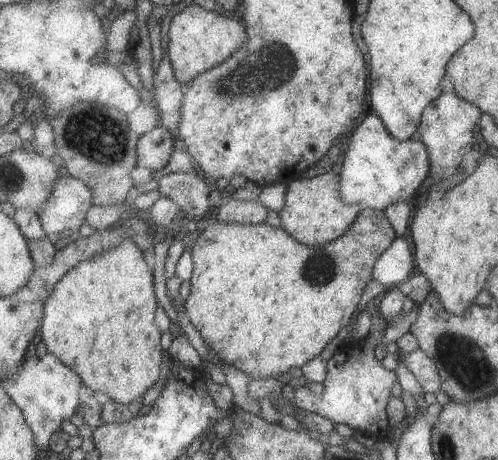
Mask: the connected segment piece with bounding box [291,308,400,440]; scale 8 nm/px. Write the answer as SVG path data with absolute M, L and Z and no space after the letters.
M379 310L371 316L372 326L369 340L365 339L367 346L355 350L341 350L339 360L331 364L331 372L323 382L323 392L316 394L309 389L308 384L296 387L291 402L299 409L320 414L334 424L346 424L353 429L365 430L373 434L377 440L388 438L389 428L388 404L391 388L399 383L396 371L387 370L387 364L381 364L375 358L375 347L382 342L383 334L388 322L386 316Z

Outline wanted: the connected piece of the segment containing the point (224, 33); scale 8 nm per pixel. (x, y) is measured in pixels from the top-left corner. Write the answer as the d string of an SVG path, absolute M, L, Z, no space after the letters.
M197 4L179 11L170 26L169 54L177 80L186 87L200 74L226 61L247 44L249 37L246 27L239 15L227 19L223 14L207 10Z

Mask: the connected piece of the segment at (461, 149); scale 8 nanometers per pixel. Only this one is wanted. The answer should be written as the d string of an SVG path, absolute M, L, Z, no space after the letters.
M455 91L442 94L426 108L417 134L420 134L420 141L427 145L430 152L433 183L447 180L462 170L463 156L473 148L473 134L478 130L482 113L477 105L462 99Z

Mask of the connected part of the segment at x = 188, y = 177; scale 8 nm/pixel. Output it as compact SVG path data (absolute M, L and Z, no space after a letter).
M194 172L171 173L159 180L161 196L171 197L185 214L192 216L194 220L198 220L201 223L205 214L209 214L211 210L213 210L213 204L211 204L211 200L209 200L209 194L211 194L212 189L213 185L211 180L207 179L205 176L200 177Z

